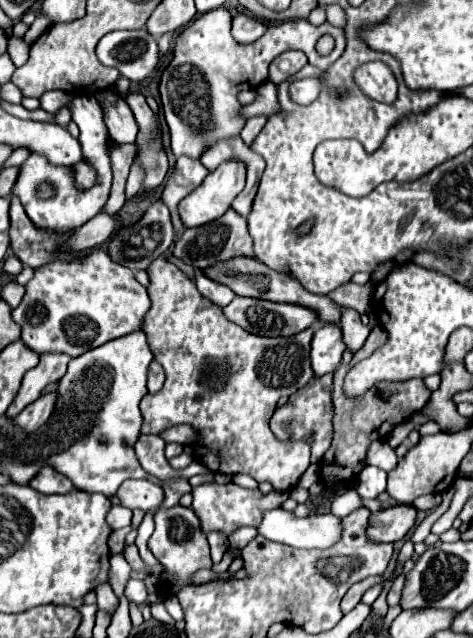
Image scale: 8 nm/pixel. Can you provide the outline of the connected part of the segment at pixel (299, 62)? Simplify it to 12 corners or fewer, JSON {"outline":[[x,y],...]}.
{"outline":[[283,52],[269,66],[269,80],[279,84],[307,64],[303,52]]}

